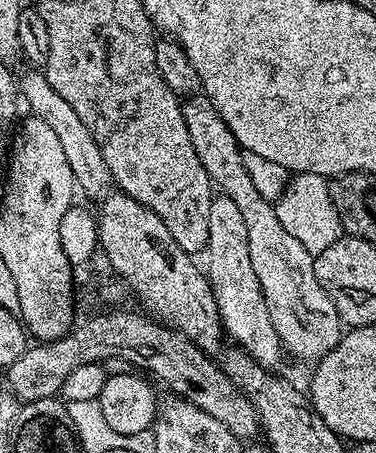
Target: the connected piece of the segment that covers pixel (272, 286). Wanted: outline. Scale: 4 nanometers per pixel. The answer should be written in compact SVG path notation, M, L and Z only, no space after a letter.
M204 96L190 97L182 105L181 111L183 120L187 124L187 132L191 136L191 145L195 147L195 153L199 156L199 164L203 164L210 183L224 197L235 200L243 216L245 227L247 227L247 245L251 251L251 265L255 267L255 276L259 276L259 288L265 297L269 319L279 336L282 347L288 352L290 350L299 358L311 360L310 362L320 361L323 355L334 350L339 344L343 333L343 323L335 304L331 304L331 296L323 292L323 284L319 284L315 276L314 255L309 254L307 248L303 248L303 244L299 244L299 240L295 240L295 236L287 232L287 228L283 228L283 223L279 221L277 215L276 205L264 199L262 193L255 188L254 181L248 175L245 154L241 145L235 140L231 128L227 128L223 116L219 116L212 100Z

